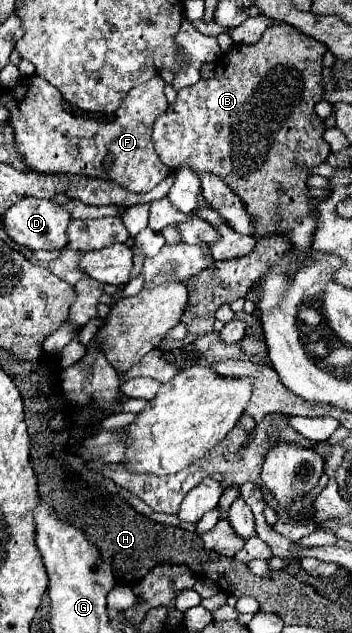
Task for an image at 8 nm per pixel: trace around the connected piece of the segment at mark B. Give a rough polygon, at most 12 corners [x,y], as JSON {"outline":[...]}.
{"outline":[[322,42],[234,46],[154,122],[306,254],[326,162]]}

